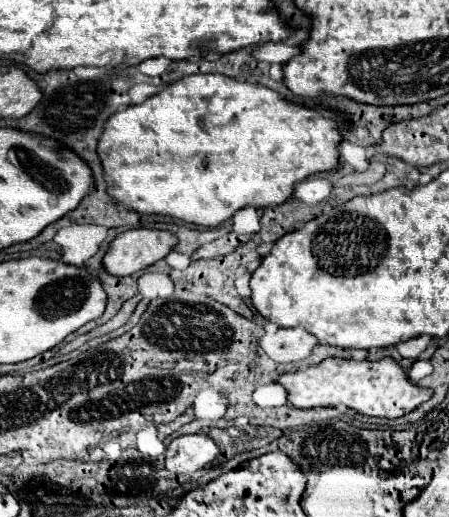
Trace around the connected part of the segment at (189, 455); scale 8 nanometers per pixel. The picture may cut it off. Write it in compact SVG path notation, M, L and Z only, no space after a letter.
M193 433L175 437L165 451L165 469L175 475L189 475L211 465L219 455L219 447L209 435Z

